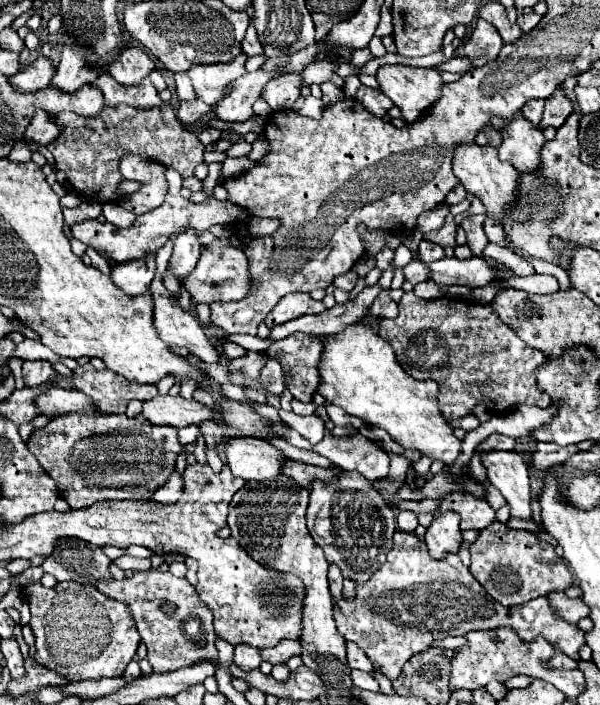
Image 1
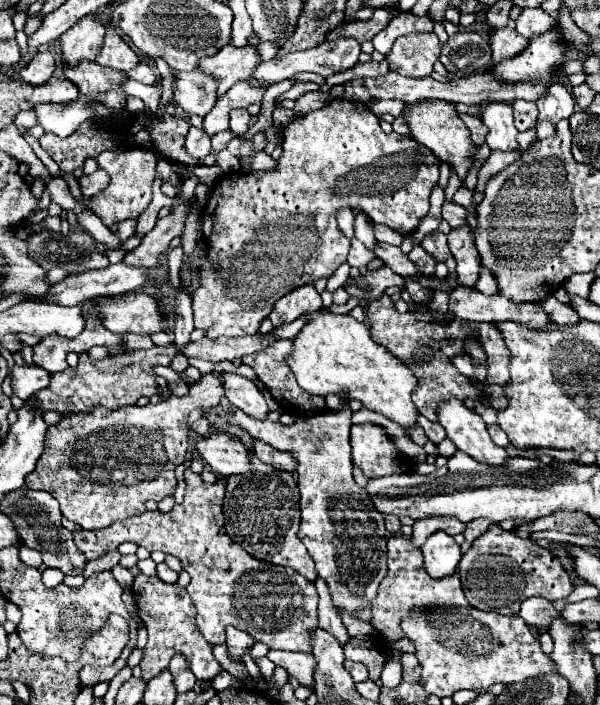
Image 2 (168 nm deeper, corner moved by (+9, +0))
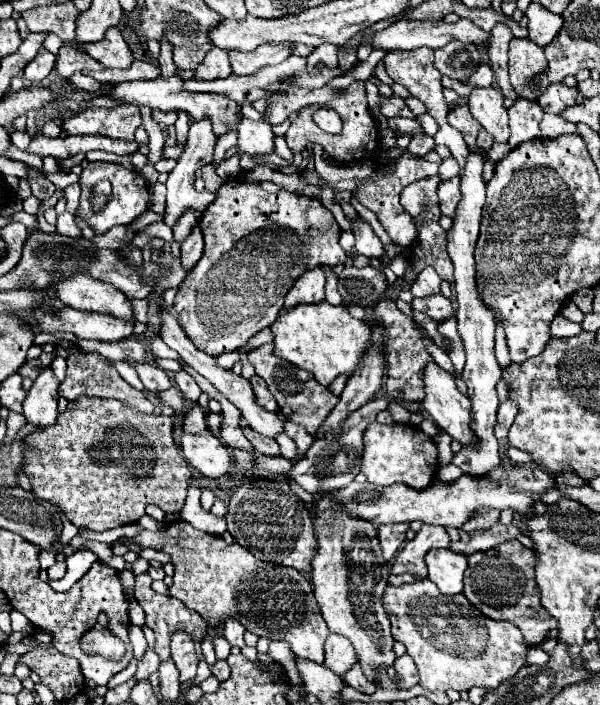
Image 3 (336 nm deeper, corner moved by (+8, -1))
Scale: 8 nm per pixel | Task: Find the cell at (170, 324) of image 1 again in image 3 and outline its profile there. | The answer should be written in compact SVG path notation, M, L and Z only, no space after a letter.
M73 276L73 280L57 282L53 286L57 288L59 300L65 306L107 314L121 320L135 318L131 300L111 284L105 284L101 280L89 280L89 276Z

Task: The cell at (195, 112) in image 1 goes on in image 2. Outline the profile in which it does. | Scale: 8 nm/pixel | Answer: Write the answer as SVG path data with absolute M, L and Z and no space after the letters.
M194 69L190 73L182 71L176 77L178 81L174 99L178 101L178 107L186 113L196 113L204 117L218 99L216 79L212 79L212 75L204 75L204 71L200 69Z

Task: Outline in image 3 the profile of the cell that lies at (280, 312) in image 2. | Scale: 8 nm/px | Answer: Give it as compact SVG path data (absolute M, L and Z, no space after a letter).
M321 268L309 270L305 272L297 284L293 284L293 288L289 290L289 294L285 296L285 306L283 310L291 310L299 304L319 304L325 298L325 274Z

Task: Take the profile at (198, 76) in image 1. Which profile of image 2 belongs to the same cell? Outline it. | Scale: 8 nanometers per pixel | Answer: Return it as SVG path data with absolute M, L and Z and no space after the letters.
M224 45L216 55L200 59L200 69L214 73L218 77L218 95L224 95L236 81L246 81L252 77L252 71L262 63L256 47L234 47Z

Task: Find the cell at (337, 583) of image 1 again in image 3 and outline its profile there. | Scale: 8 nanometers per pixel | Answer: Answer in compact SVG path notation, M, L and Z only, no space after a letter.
M331 632L325 640L325 666L337 674L345 674L357 662L353 644L349 638Z

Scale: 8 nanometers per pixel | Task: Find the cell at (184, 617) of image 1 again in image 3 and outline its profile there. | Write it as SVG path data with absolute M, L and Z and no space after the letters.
M147 572L139 574L137 582L135 582L135 598L141 604L141 608L145 610L145 624L155 632L155 640L157 640L155 642L155 652L157 652L157 656L163 662L163 660L171 658L169 644L171 644L171 636L173 634L185 632L185 634L189 634L193 638L193 642L203 642L205 636L207 636L207 624L205 624L205 620L197 612L189 610L181 600L177 600L173 596L161 596L161 594L157 594L151 588L151 582L153 580L151 580L151 576Z

